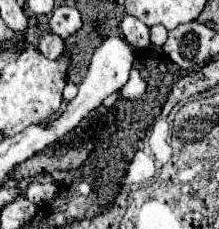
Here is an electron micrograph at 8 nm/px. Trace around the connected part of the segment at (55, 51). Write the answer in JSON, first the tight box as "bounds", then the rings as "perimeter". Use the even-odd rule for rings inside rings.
{"bounds":[38,35,64,59],"perimeter":[[[40,35],[40,45],[38,45],[40,53],[48,59],[60,59],[60,55],[64,53],[64,41],[58,35]]]}

